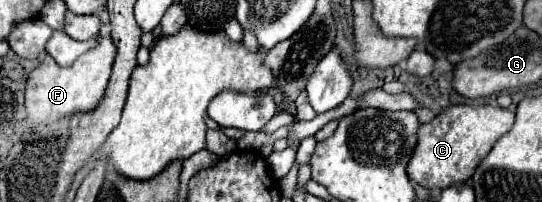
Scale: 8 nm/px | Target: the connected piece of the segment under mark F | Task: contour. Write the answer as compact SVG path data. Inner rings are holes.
M97 36L97 44L87 50L83 56L75 60L73 66L59 66L51 56L45 56L43 62L29 74L27 88L25 88L25 108L31 124L49 124L57 118L65 118L75 112L87 112L95 108L107 88L111 66L115 62L117 48L111 36Z

